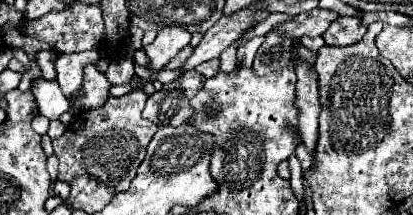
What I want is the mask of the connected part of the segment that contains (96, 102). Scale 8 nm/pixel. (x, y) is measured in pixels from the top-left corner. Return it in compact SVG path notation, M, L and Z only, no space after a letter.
M87 64L83 68L85 72L85 82L83 82L83 90L85 90L85 96L75 100L73 106L77 110L89 110L89 108L97 108L97 106L103 106L105 98L109 96L109 80L105 78L103 72L99 72L95 68L95 64Z

